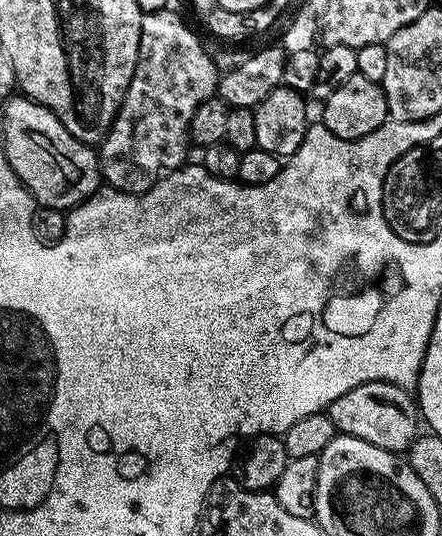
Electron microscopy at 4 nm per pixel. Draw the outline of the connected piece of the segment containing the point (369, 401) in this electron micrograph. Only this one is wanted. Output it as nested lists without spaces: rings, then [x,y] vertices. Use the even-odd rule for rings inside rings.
[[[376,381],[352,388],[328,406],[326,412],[334,420],[337,433],[355,436],[384,451],[405,453],[418,436],[420,418],[411,393],[389,382]]]

